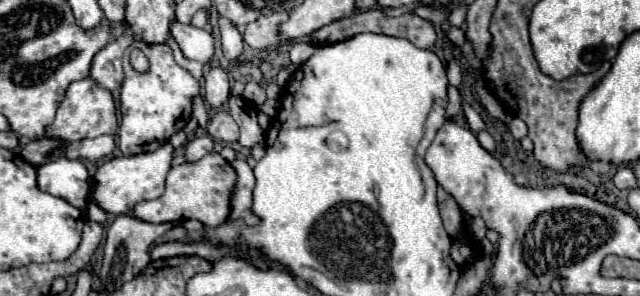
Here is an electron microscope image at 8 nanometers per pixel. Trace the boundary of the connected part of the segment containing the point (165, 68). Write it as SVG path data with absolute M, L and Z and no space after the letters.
M136 43L140 51L144 51L150 61L150 69L140 73L130 65L130 55L124 55L124 73L126 79L122 83L120 93L120 111L122 123L118 131L118 147L124 155L136 155L144 151L154 151L164 145L176 131L184 129L192 115L192 101L200 95L200 83L190 75L190 71L182 69L172 55L168 45L148 45Z

